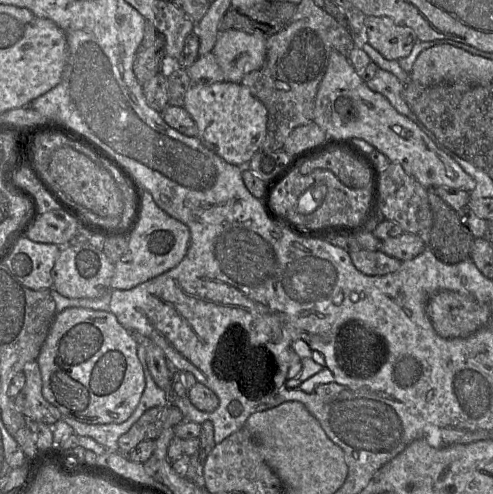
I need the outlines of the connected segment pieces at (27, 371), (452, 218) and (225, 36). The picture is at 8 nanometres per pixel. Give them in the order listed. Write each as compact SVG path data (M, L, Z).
M37 361L27 363L23 369L26 382L13 399L17 410L36 423L53 425L62 419L60 411L50 404L42 394L42 377Z
M427 189L433 217L427 248L445 264L457 264L470 258L474 237L457 212L436 193Z
M239 30L220 32L212 53L225 75L225 81L241 83L243 77L263 67L266 38Z

